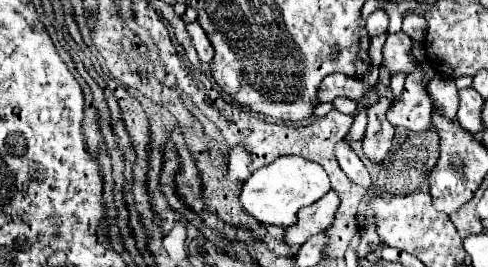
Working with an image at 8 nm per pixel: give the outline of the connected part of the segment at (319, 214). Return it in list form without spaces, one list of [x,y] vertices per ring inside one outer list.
[[[328,191],[320,201],[300,209],[296,225],[286,229],[286,243],[304,245],[312,235],[326,231],[334,223],[338,207],[340,207],[340,195],[336,195],[336,191]]]

